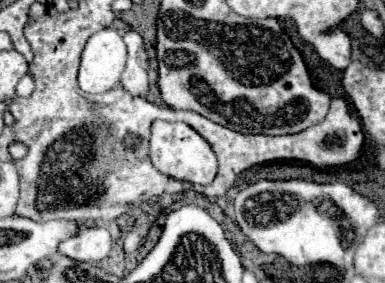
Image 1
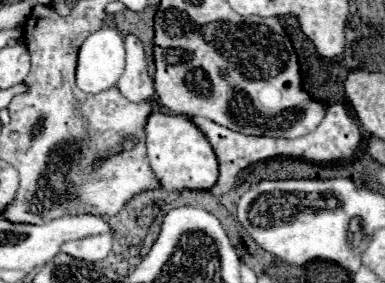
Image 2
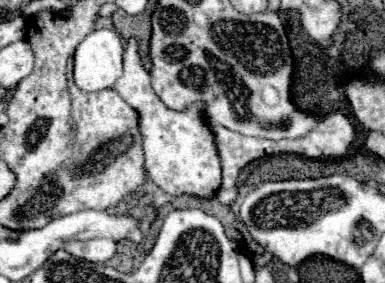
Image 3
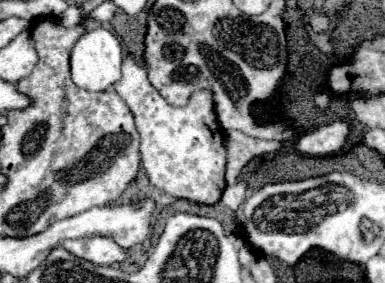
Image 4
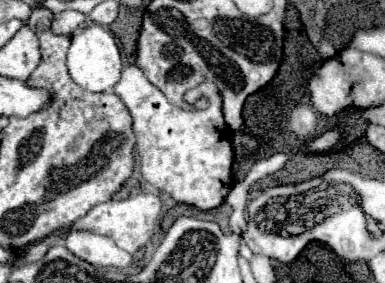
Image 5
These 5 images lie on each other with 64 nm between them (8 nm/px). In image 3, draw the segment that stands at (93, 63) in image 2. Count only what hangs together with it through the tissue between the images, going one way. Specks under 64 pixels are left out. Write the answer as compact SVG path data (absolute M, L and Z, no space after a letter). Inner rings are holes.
M100 28L90 32L74 52L74 82L80 90L112 88L122 76L124 44L118 32Z

